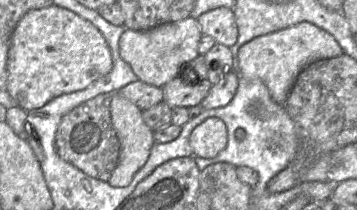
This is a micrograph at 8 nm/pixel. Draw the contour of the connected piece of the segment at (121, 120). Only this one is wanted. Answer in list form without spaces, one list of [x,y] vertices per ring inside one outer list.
[[[117,92],[112,94],[110,112],[120,141],[120,157],[108,183],[120,188],[129,185],[147,162],[155,144],[154,131],[144,122],[143,111]]]

